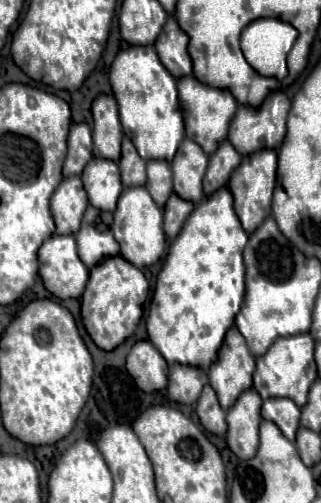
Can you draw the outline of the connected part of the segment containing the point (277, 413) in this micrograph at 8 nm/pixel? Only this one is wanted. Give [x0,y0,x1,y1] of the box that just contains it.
[262,397,300,441]

